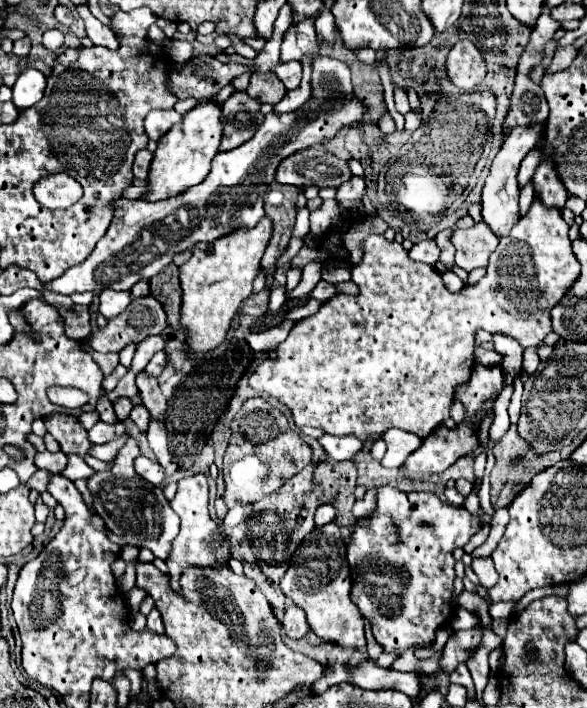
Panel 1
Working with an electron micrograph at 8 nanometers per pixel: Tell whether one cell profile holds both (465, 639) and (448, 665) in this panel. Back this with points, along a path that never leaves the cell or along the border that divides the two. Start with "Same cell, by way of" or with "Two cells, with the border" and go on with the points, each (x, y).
Same cell, by way of (449, 662)

